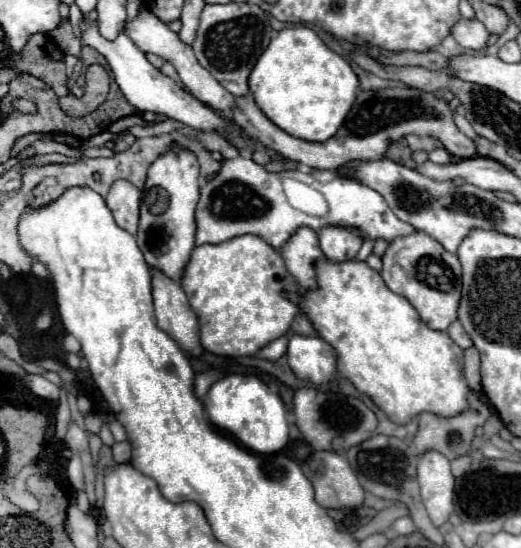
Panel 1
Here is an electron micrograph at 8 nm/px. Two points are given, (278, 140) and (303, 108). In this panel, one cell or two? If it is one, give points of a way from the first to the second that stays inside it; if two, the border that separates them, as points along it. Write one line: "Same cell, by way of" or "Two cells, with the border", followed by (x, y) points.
Two cells, with the border (256, 105), (275, 126), (284, 130), (287, 134), (295, 136), (295, 138), (318, 143), (326, 142), (331, 138)

